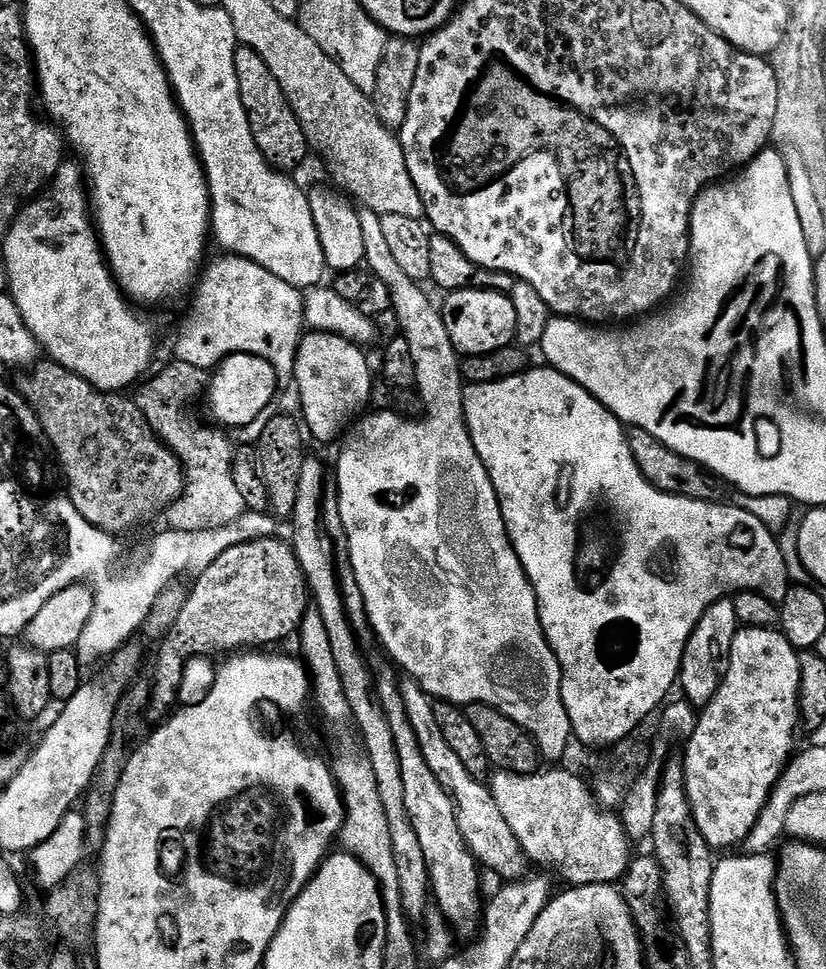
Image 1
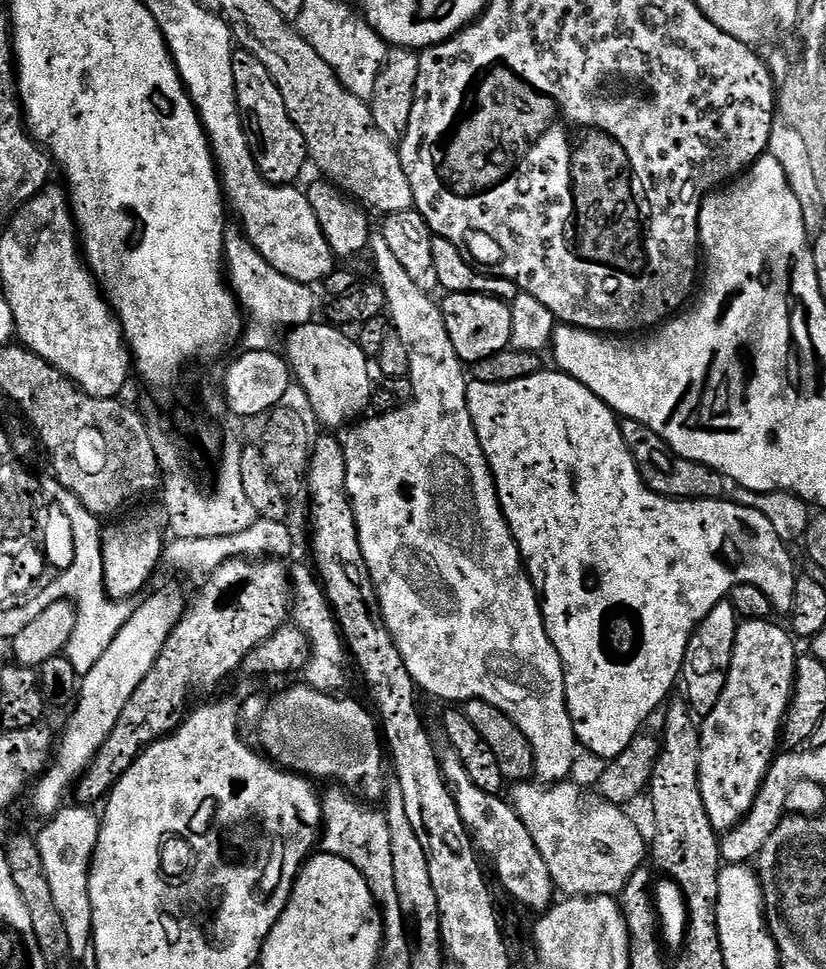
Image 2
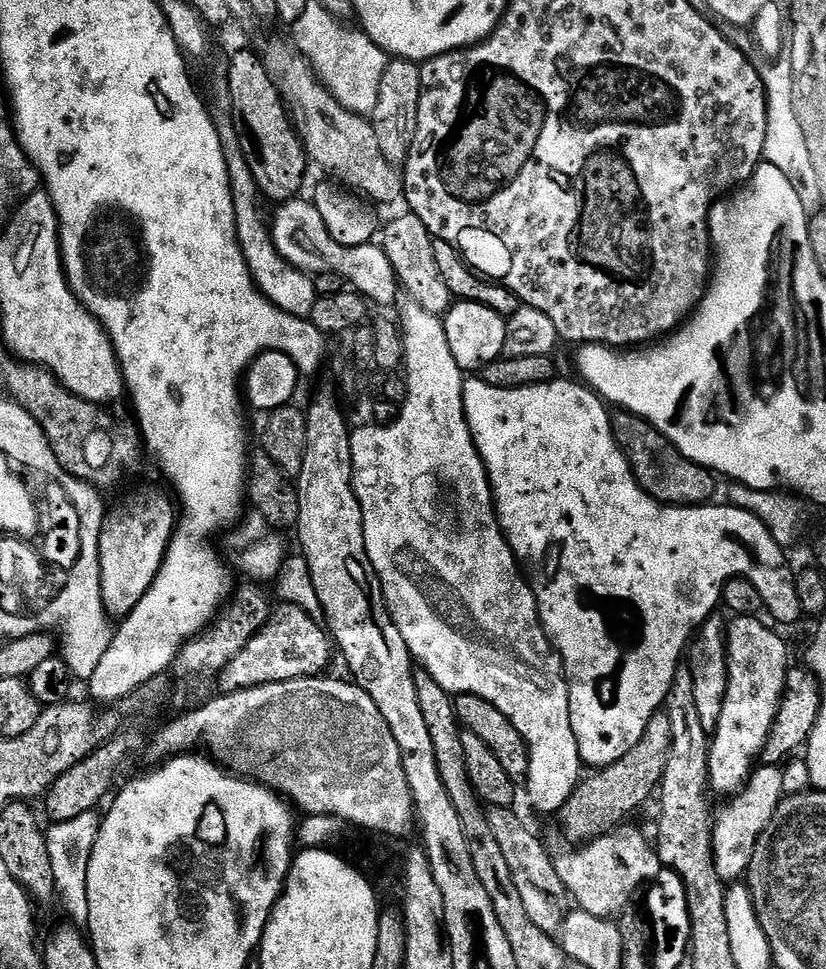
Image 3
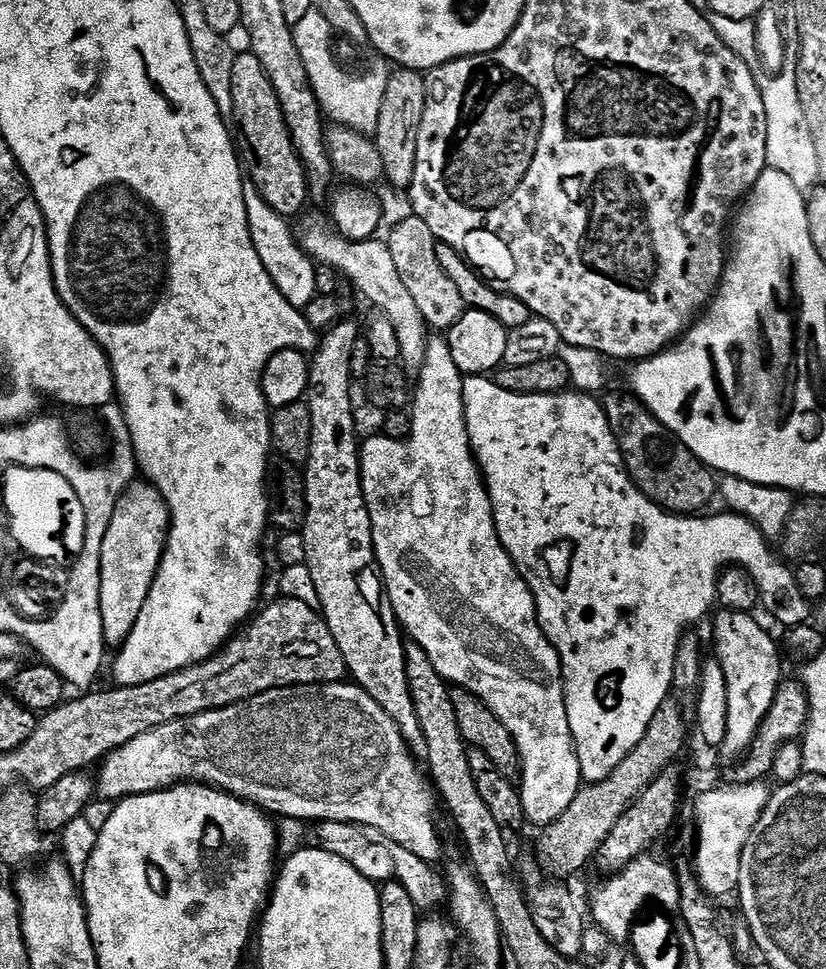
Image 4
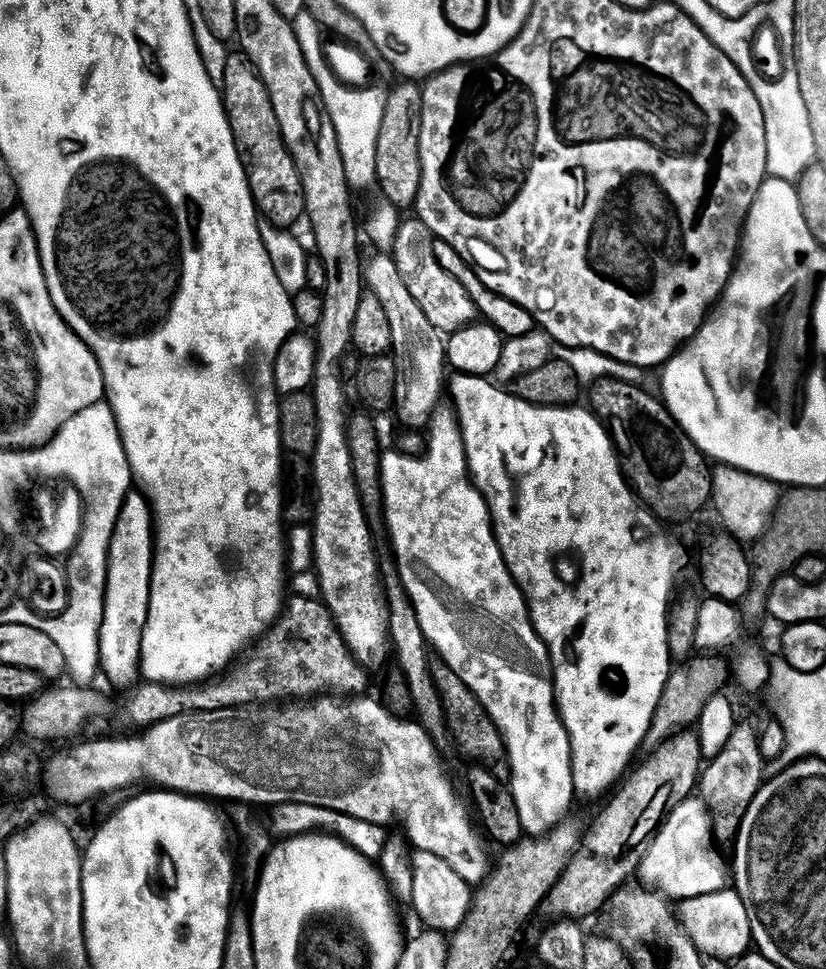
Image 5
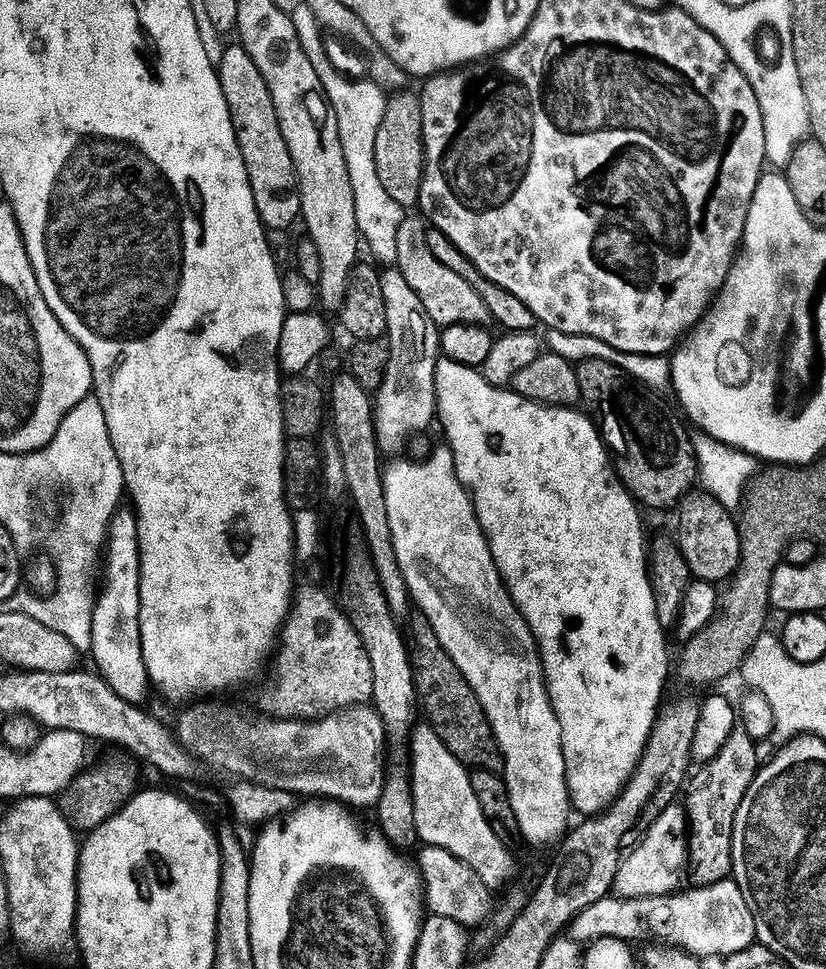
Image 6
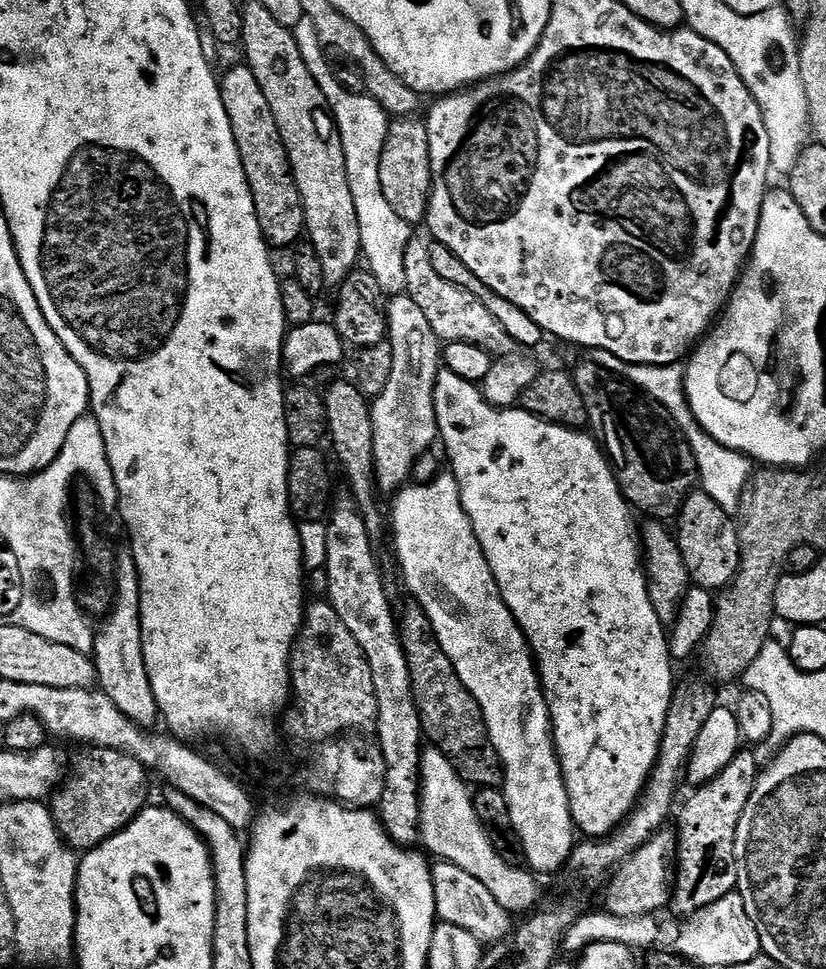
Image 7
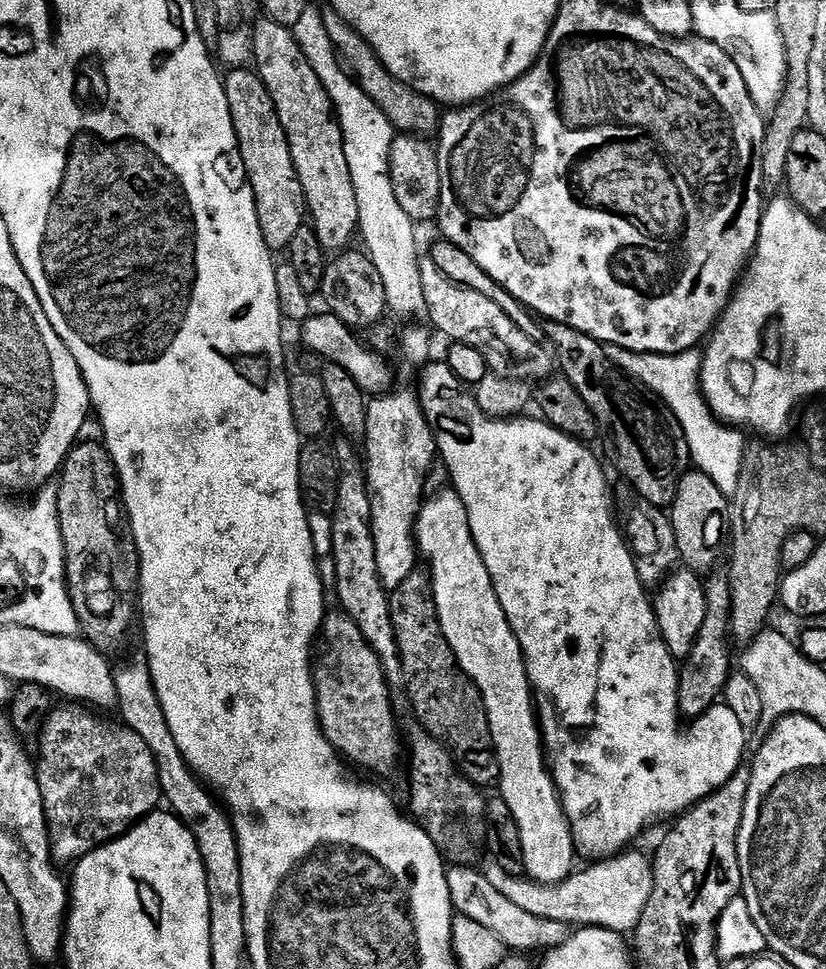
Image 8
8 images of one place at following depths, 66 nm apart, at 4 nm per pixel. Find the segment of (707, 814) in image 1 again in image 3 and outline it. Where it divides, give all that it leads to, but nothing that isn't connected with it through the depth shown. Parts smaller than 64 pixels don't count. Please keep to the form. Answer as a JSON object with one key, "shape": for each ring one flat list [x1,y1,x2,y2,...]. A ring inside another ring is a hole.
{"shape":[[754,616,735,617,727,625,728,689,725,692,725,705,718,717,716,731,711,733,708,746,708,787,724,798,732,798,747,784,759,758,764,752,774,718,778,714,780,699,784,693,786,674,790,667,788,648,784,640,775,632,775,627,767,628,763,619]]}

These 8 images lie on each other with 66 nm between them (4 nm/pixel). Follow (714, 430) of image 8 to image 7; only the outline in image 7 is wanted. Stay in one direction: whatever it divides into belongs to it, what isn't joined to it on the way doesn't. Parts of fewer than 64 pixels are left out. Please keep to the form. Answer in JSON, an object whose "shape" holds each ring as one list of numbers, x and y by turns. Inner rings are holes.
{"shape":[[626,364,623,365,622,372,641,390,649,392,658,402,662,402,666,410,670,410,674,422,678,422,682,434,690,442,690,450,696,459,699,487,706,494,710,494,710,498,714,498,714,502,718,502,722,510,726,510,729,514,736,514,744,489,747,488,754,472,753,461,743,452,719,444,704,432,688,405,688,396,684,392,683,371,676,364]]}

